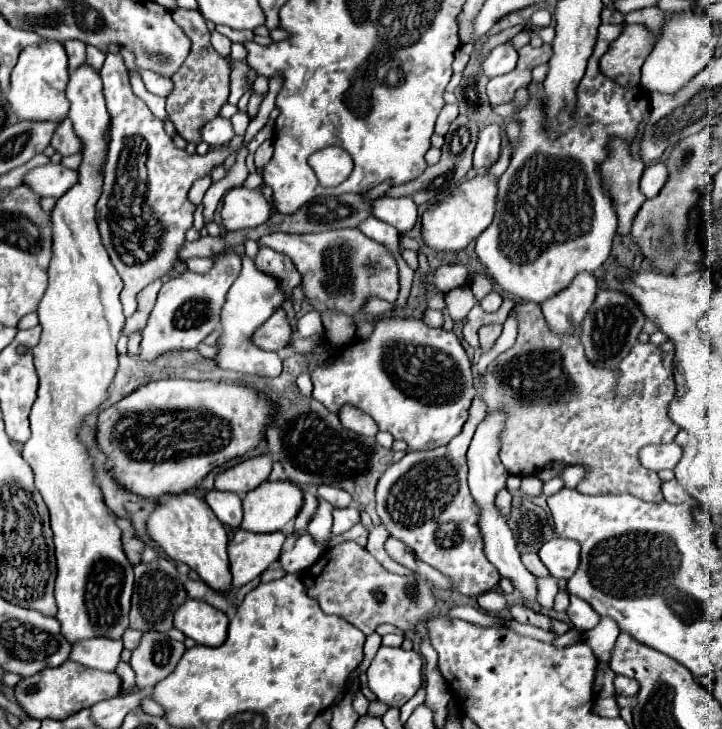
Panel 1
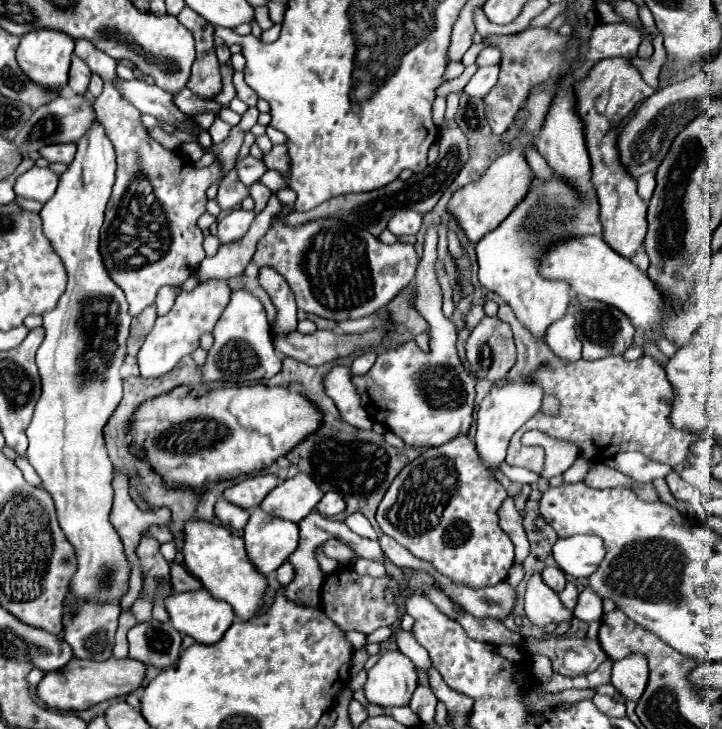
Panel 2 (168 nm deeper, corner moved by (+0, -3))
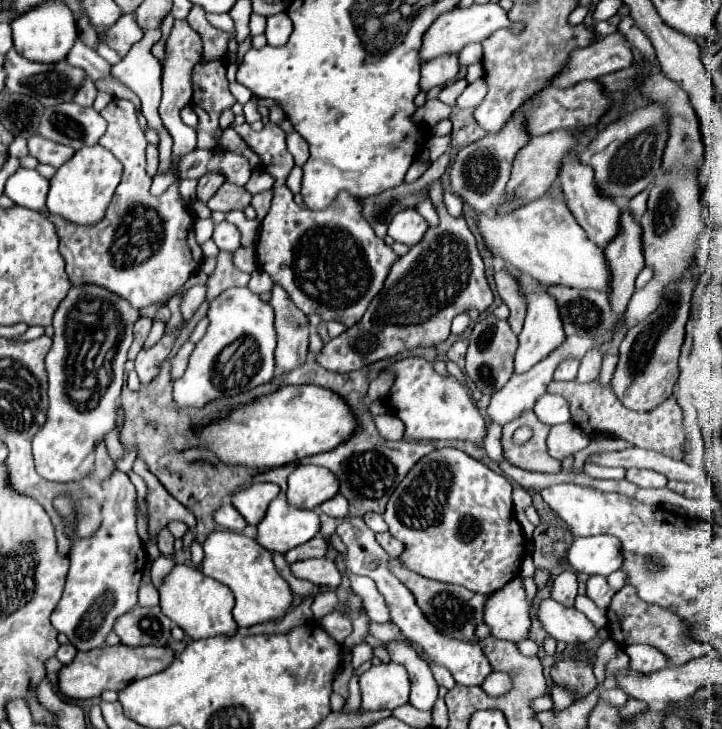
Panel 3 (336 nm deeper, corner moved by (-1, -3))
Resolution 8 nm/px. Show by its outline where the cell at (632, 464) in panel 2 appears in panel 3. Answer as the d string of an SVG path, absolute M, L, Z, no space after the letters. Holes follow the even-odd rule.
M627 469L627 481L639 487L665 487L667 477L649 469Z

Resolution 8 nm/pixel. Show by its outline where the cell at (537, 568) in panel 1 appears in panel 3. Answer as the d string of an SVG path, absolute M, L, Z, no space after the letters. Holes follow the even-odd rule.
M563 571L559 577L555 577L551 597L557 603L561 603L565 607L573 607L575 595L577 595L577 579L575 579L573 571Z

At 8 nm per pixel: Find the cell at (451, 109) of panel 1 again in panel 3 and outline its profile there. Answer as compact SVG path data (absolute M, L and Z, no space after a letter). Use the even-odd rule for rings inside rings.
M461 79L461 81L457 81L455 85L451 85L451 87L445 87L437 97L443 101L443 103L447 103L447 105L455 105L455 97L463 91L467 87L467 81L465 79Z

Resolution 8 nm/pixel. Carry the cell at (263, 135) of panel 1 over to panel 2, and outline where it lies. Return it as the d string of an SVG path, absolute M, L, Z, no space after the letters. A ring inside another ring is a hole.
M80 39L76 43L74 49L76 55L80 55L80 59L86 61L86 65L90 67L92 73L100 75L104 81L104 91L102 95L94 101L94 111L98 121L104 125L106 135L110 137L114 149L116 149L116 183L112 187L112 195L106 207L106 219L100 231L100 253L104 259L104 265L110 273L110 277L118 283L118 287L126 293L126 301L128 301L128 311L132 317L140 315L140 311L148 305L154 303L156 291L162 285L182 285L192 271L196 271L196 267L200 265L200 261L204 259L204 249L202 249L202 231L198 227L198 219L206 213L206 189L214 183L220 181L222 177L222 163L220 159L216 159L212 165L208 167L196 167L190 165L192 161L186 161L182 153L178 153L176 149L168 149L164 145L160 145L158 141L154 141L146 127L140 121L140 111L136 111L136 107L132 107L132 103L128 103L128 99L120 93L120 89L116 87L116 61L108 55L104 55L100 49L96 49L92 43L88 43L86 39Z

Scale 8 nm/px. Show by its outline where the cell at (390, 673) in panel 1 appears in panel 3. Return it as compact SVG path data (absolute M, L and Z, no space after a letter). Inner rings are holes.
M397 663L373 665L359 677L361 707L365 711L397 709L409 701L409 679Z

